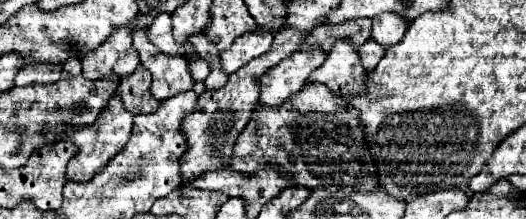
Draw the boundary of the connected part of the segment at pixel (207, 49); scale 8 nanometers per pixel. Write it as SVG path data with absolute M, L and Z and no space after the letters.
M202 34L190 36L188 42L192 44L194 52L198 52L202 58L206 58L206 60L210 62L210 76L206 78L206 88L208 88L208 90L214 90L214 72L220 72L220 64L218 64L220 54L218 54L218 50L216 50L214 44L210 44L210 40L206 40L206 36L202 36Z

